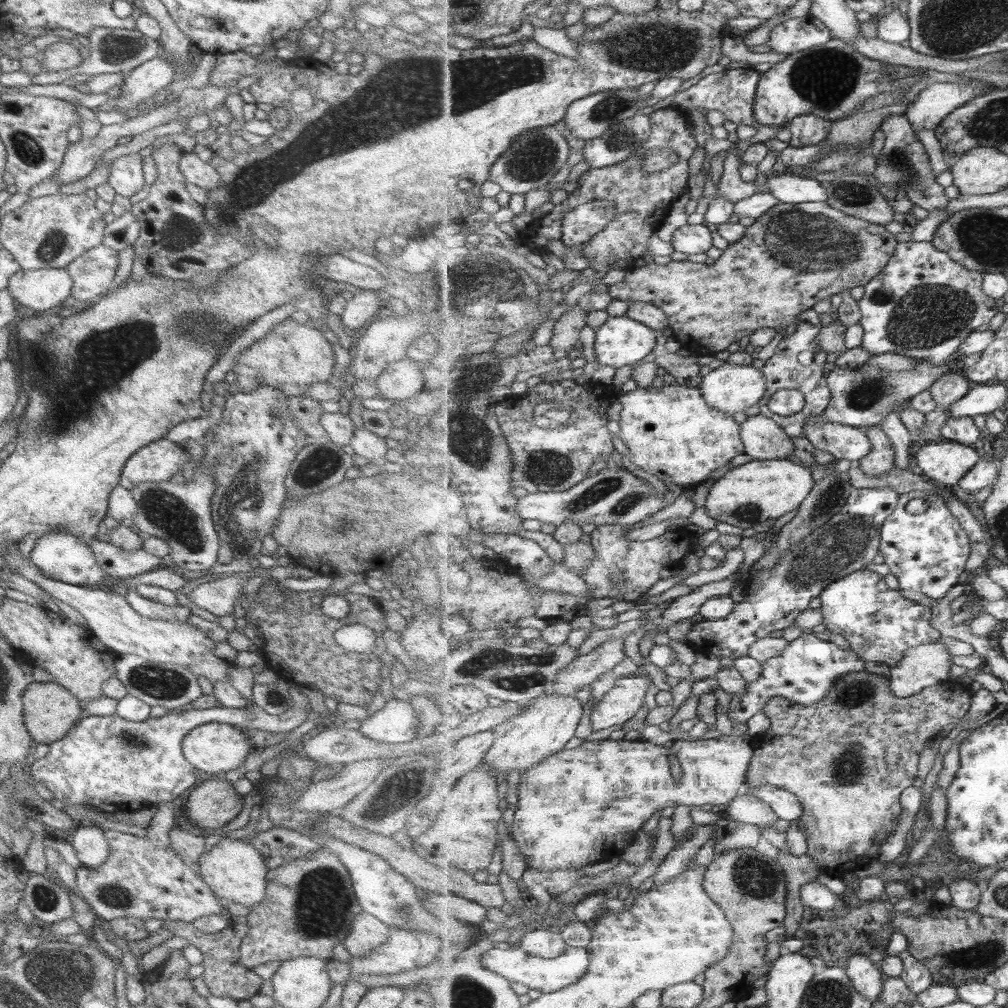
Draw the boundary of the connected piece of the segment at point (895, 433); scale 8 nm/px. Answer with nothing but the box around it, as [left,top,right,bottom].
[878,411,914,470]

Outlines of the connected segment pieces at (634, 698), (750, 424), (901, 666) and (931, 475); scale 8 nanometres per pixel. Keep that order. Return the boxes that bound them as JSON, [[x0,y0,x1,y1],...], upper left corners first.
[[591,673,653,731],[741,414,794,460],[890,641,951,698],[916,440,983,488]]

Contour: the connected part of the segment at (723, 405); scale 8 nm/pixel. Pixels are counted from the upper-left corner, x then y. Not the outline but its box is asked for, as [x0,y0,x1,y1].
[700,362,767,416]

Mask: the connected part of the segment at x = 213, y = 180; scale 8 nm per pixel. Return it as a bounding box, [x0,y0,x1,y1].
[178,152,220,190]

